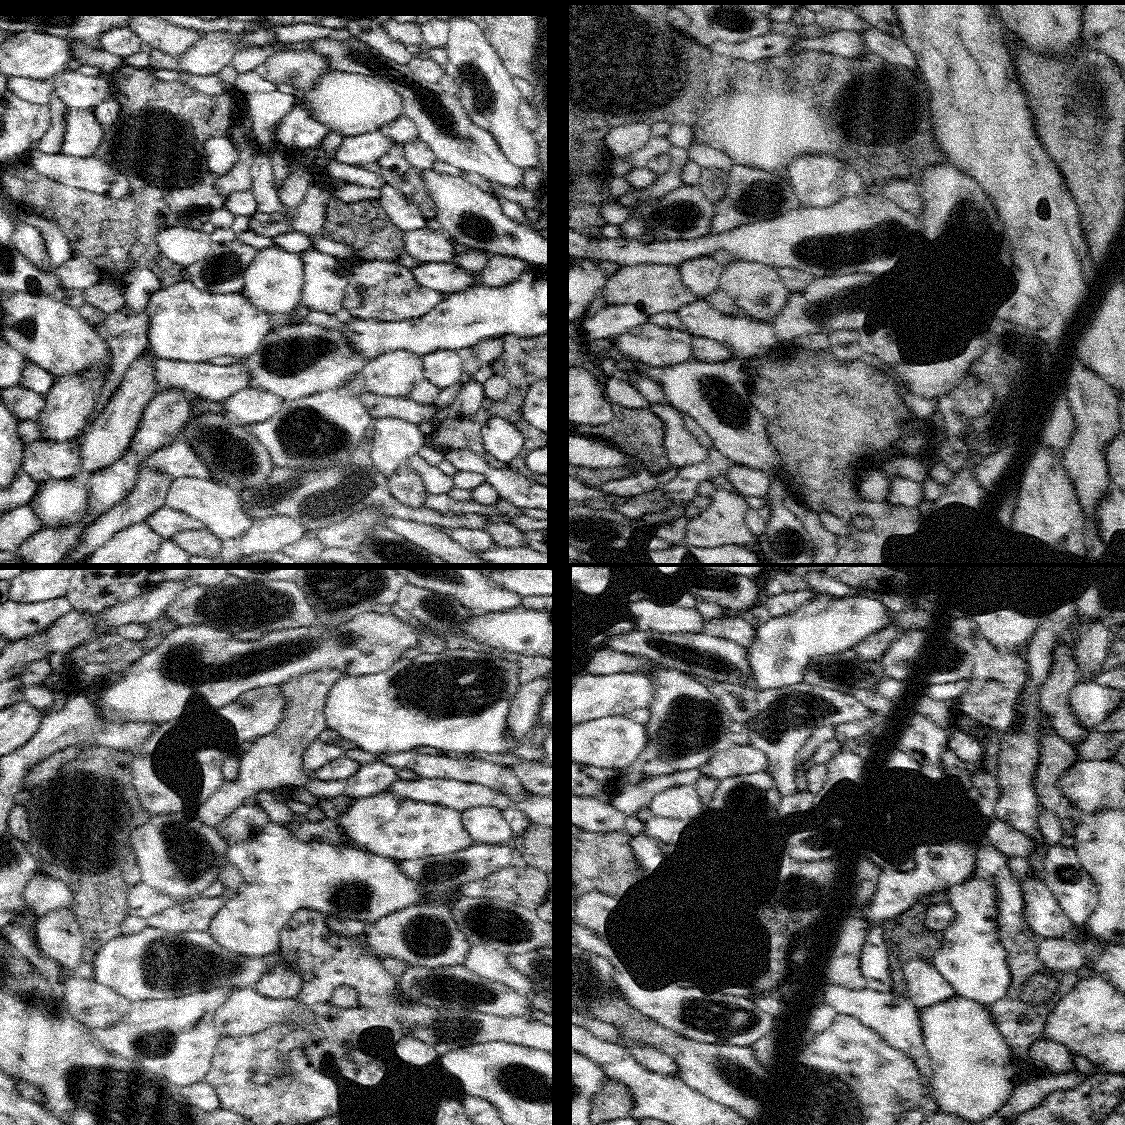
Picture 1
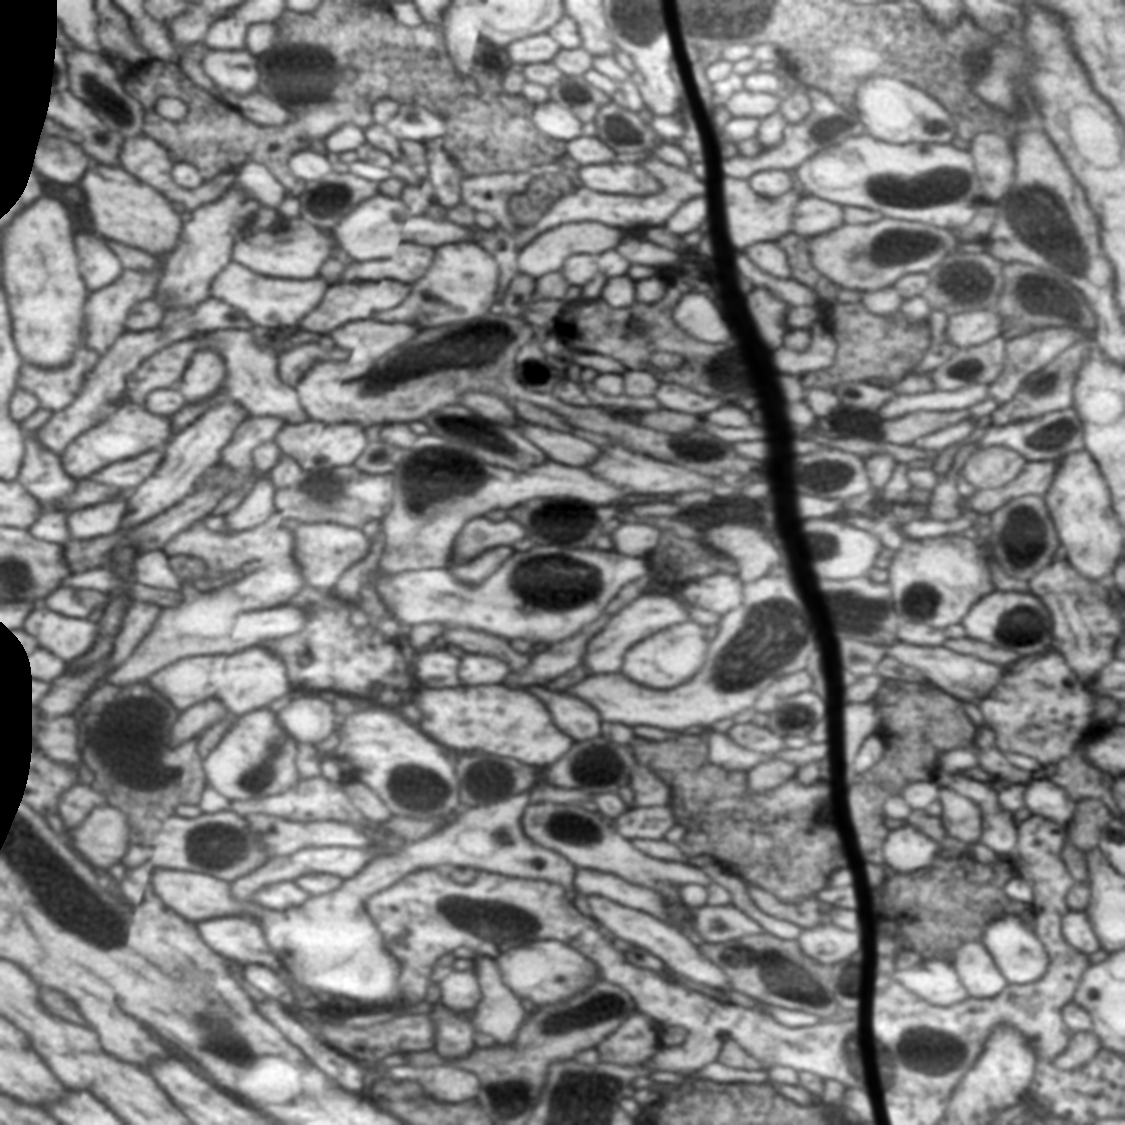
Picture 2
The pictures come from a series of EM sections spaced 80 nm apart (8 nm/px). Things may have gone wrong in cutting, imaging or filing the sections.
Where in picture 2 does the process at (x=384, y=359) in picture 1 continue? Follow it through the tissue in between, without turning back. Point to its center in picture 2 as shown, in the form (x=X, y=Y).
(x=544, y=255)

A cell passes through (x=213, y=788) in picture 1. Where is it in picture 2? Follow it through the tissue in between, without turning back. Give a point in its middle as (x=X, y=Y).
(x=249, y=681)

